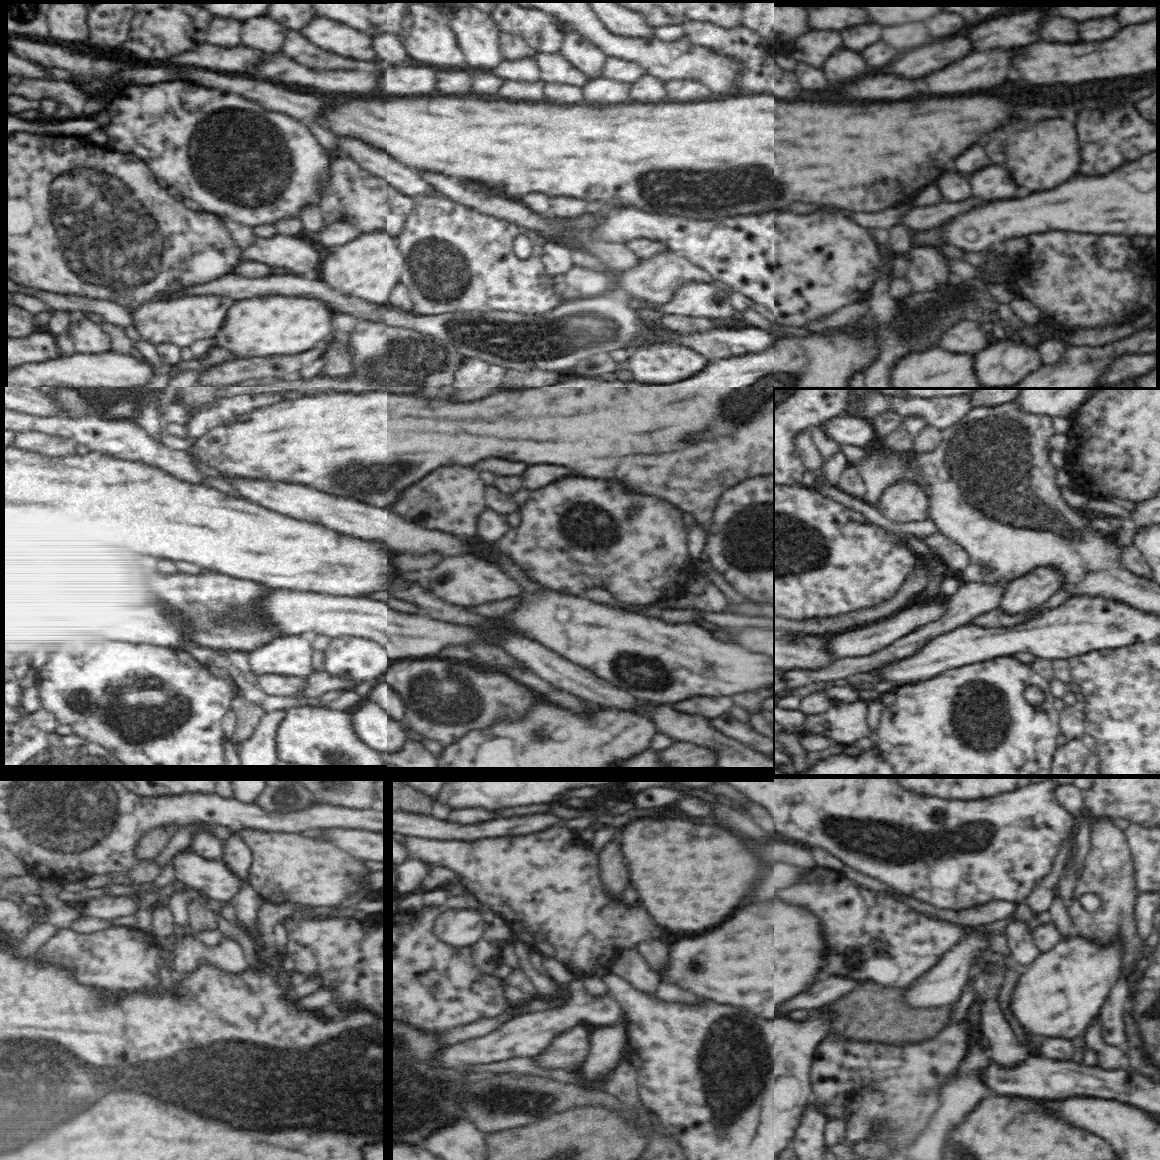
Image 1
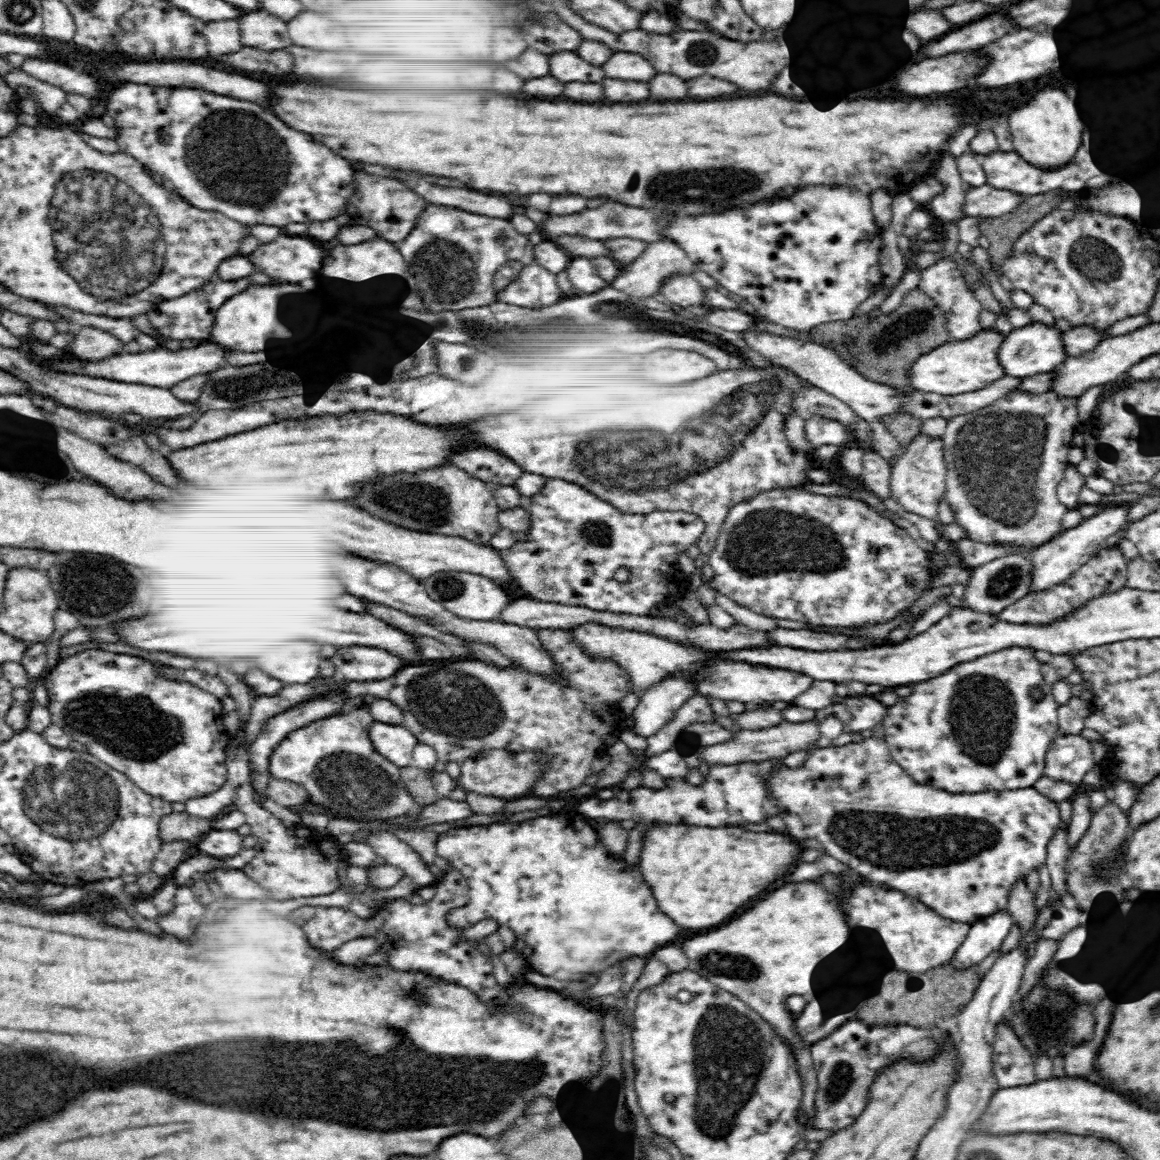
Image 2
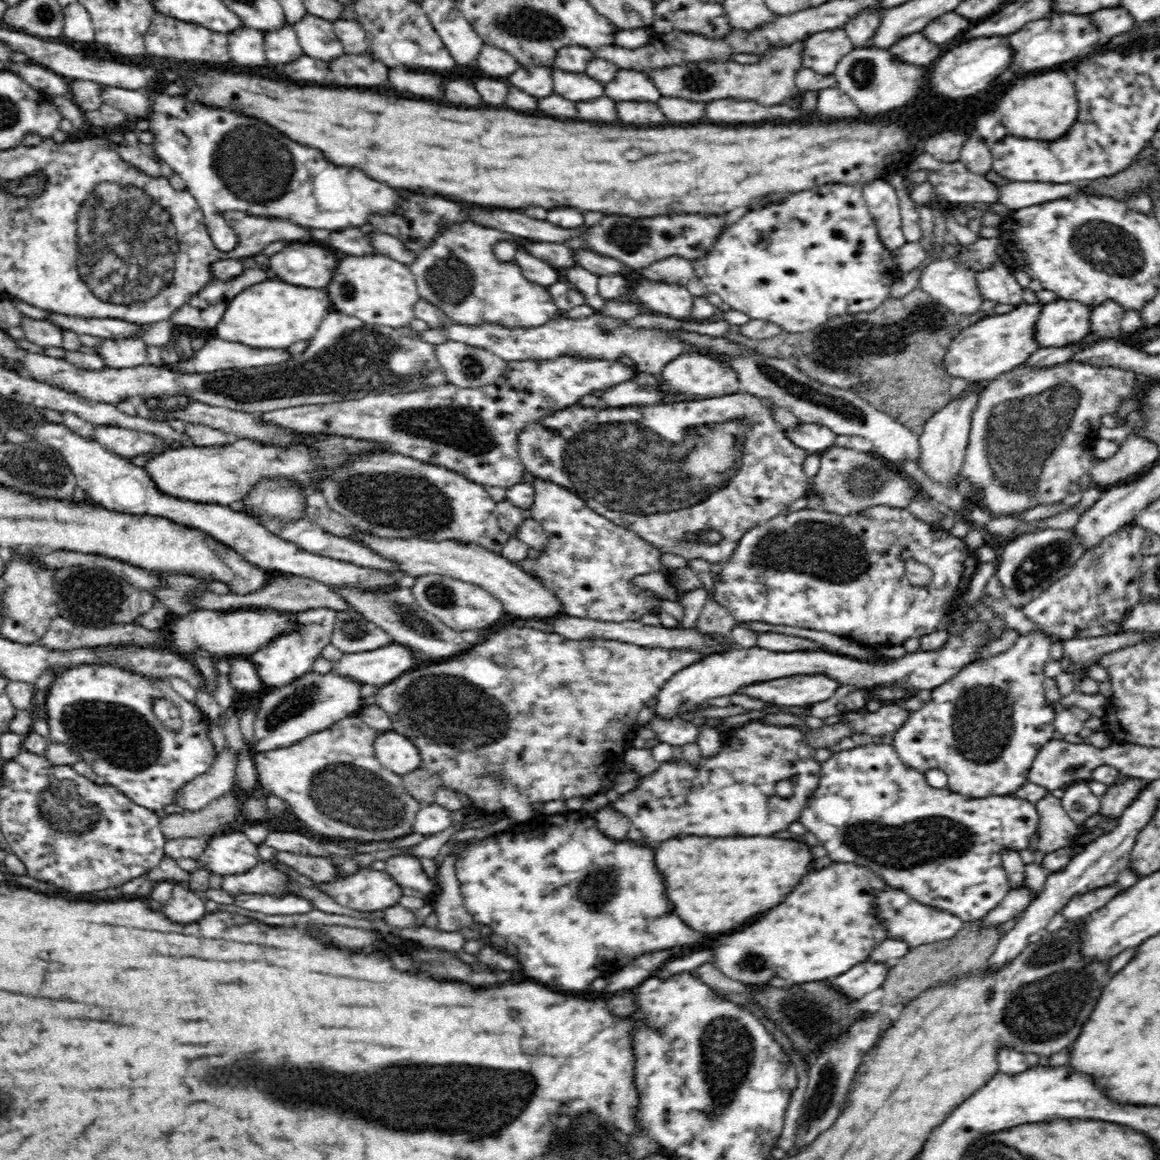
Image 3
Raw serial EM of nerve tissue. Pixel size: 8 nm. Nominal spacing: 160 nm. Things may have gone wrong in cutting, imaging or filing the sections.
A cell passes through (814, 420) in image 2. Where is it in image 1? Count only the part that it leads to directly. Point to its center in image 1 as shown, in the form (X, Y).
(849, 430)

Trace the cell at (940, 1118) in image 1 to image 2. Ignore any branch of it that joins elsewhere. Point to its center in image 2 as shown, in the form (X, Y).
(975, 1027)

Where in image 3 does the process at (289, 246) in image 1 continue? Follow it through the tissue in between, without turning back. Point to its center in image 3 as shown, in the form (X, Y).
(299, 265)

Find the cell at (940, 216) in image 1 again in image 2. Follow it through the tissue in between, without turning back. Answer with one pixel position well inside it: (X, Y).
(988, 201)

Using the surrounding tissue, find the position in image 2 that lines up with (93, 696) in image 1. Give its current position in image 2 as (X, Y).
(89, 705)

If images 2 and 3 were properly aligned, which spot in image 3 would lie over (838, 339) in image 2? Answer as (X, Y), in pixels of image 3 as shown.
(846, 341)

